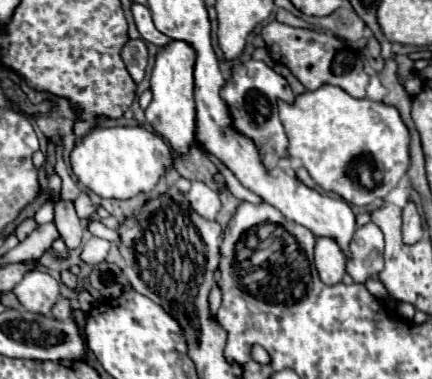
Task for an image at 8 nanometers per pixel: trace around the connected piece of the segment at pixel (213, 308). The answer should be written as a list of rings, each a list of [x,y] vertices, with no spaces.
[[[218,285],[212,287],[212,291],[210,291],[210,295],[208,295],[208,303],[210,303],[210,317],[214,319],[214,313],[218,311],[220,303],[222,303],[222,293],[220,293],[220,287],[218,287]]]

